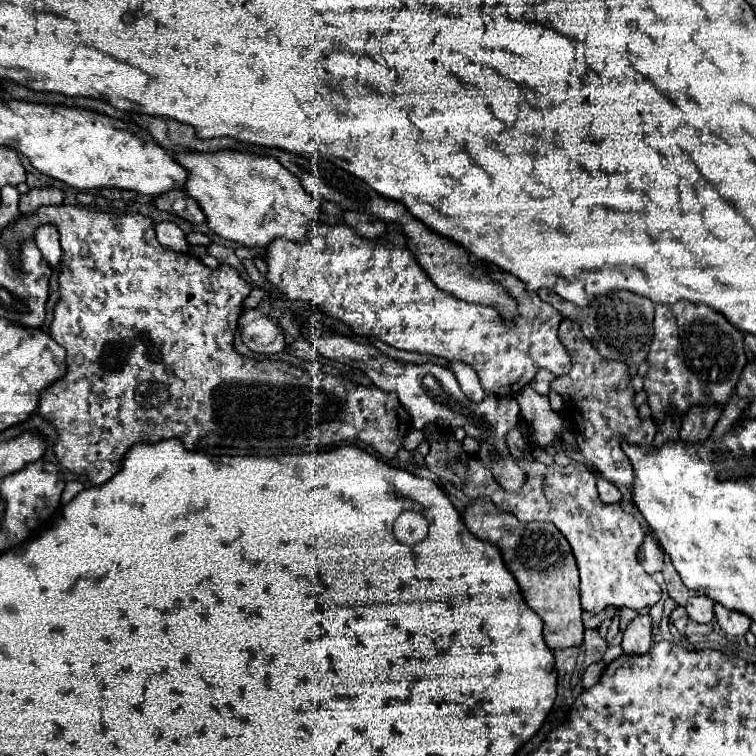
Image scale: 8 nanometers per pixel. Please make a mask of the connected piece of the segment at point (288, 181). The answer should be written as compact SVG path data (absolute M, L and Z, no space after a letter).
M218 151L218 153L192 153L192 155L178 153L174 157L180 165L188 169L190 177L186 181L186 191L202 205L206 221L216 235L236 241L244 247L268 247L278 237L298 243L310 239L310 225L318 215L320 201L314 195L310 195L302 187L300 179L292 175L288 169L284 169L274 157L252 155L244 151Z

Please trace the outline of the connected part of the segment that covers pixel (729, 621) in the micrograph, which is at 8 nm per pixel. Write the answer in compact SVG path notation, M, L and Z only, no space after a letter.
M716 603L714 611L716 611L716 621L718 621L718 625L722 627L722 631L726 635L730 635L730 637L740 635L742 637L742 635L746 635L750 631L750 619L744 613L730 611L720 603Z

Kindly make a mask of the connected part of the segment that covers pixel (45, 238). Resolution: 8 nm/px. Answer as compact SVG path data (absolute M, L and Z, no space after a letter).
M42 225L36 231L34 241L36 241L38 249L42 251L44 259L48 261L48 265L50 267L58 267L60 265L60 257L62 257L62 249L60 249L60 243L58 243L58 231L52 225Z

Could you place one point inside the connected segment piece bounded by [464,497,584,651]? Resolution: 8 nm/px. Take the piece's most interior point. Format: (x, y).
(540, 559)

